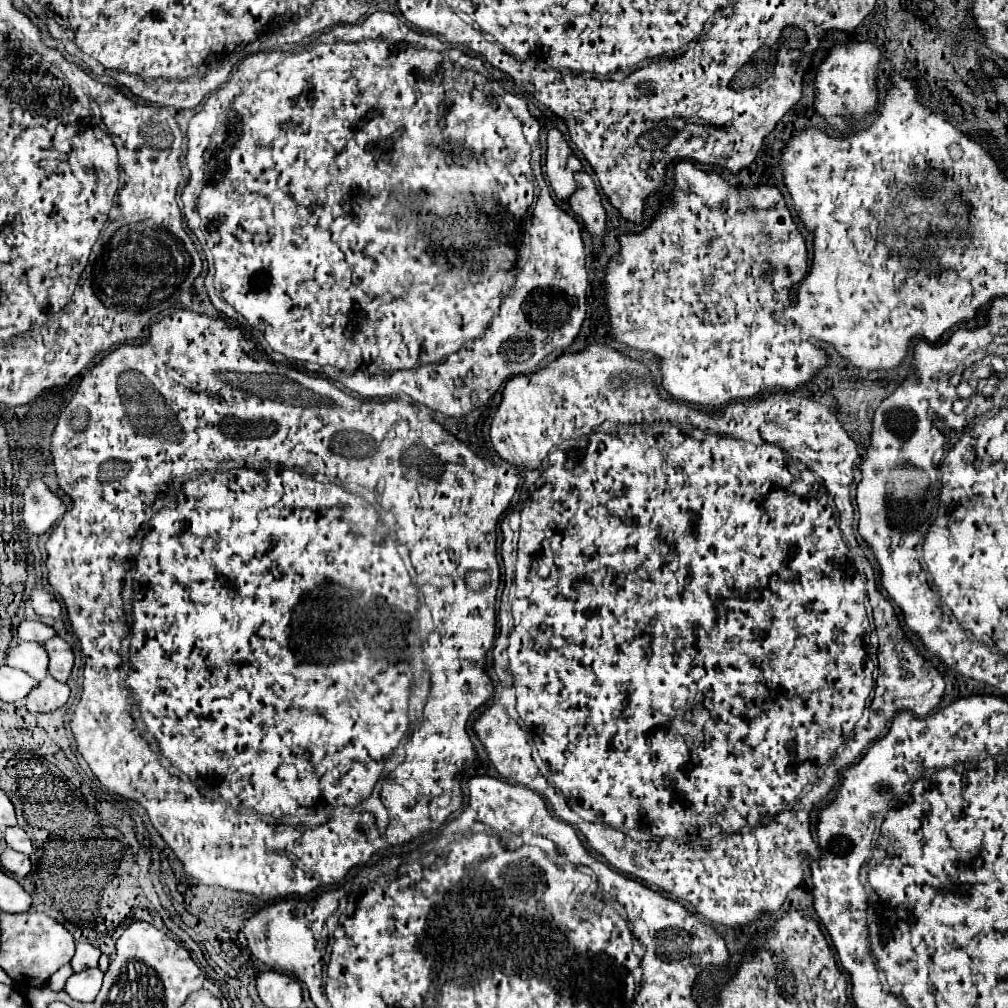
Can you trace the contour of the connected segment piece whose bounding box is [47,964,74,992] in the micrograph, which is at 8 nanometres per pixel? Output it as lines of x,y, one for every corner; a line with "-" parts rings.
66,964
57,970
48,980
47,985
55,992
62,991
67,979
74,974
70,964

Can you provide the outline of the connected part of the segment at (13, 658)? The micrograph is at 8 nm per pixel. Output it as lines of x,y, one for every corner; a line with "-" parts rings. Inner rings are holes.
18,642
10,648
6,664
18,670
24,670
38,682
48,676
48,656
44,644
38,642

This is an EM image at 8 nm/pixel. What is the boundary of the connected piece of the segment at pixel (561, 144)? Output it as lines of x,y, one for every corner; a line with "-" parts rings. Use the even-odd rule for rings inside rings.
552,128
548,132
548,154
546,154
546,176
554,194
560,200
568,200
576,190
578,182
574,174
582,168
580,160
572,154
570,146
566,144
560,130

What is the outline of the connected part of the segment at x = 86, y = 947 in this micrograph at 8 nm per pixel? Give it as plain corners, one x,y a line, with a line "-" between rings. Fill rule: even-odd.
76,944
76,954
70,964
76,972
86,970
86,968
94,968
98,964
100,956
102,956
102,952
98,948
94,948
92,944

